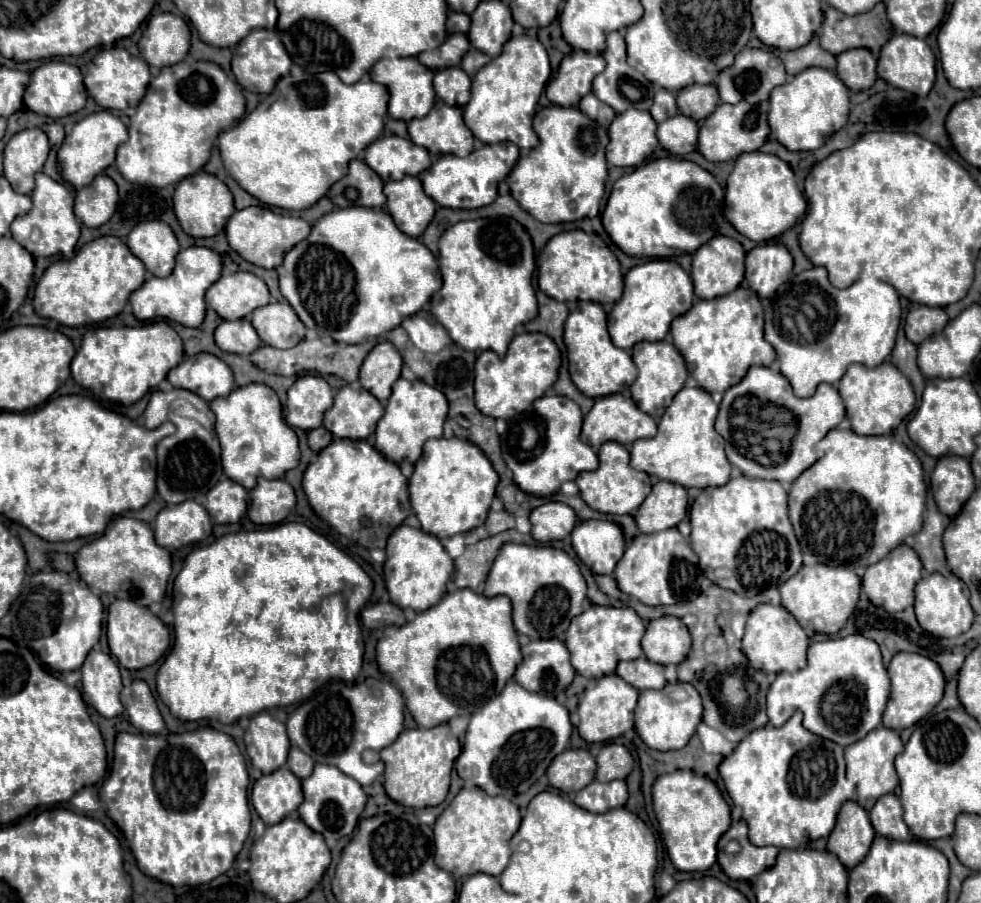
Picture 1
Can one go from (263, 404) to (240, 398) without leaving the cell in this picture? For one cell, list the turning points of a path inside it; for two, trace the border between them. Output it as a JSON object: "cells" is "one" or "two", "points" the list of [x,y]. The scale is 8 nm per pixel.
{"cells":"one","points":[[241,397]]}

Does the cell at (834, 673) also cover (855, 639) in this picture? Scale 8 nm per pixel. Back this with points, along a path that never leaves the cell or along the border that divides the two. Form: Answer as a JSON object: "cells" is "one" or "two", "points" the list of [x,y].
{"cells":"one","points":[[837,655]]}

